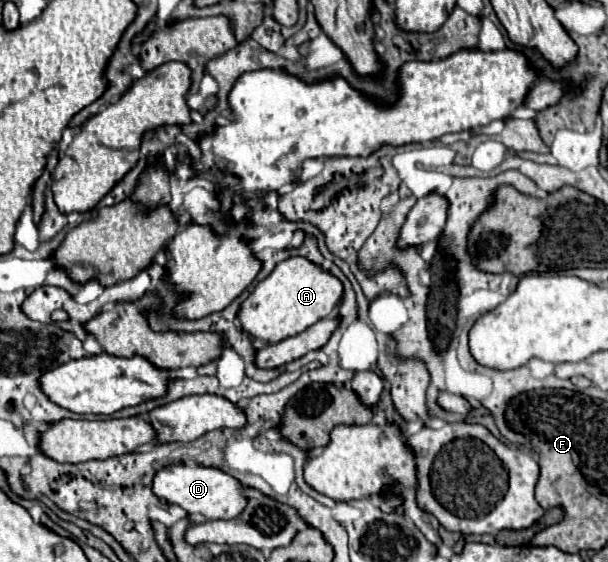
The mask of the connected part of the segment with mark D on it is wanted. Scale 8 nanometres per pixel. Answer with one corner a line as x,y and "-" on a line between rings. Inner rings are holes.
179,462
179,464
171,464
163,468
159,474
155,474
153,490
167,504
177,504
185,508
189,514
203,514
209,520
237,518
247,506
247,496
245,496
247,488
235,476
219,468
201,466
201,464

